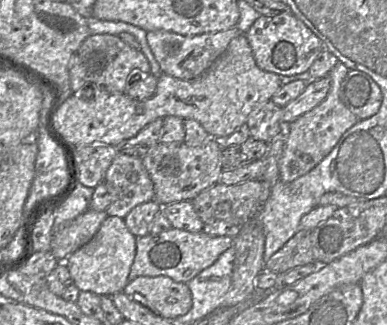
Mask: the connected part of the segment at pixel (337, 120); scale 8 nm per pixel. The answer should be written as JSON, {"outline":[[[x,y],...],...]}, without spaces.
{"outline":[[[337,61],[328,74],[330,78],[330,89],[325,99],[315,108],[286,125],[286,141],[279,159],[279,179],[282,181],[291,182],[312,170],[332,151],[342,135],[359,121],[356,115],[340,100],[340,85],[348,71],[349,69],[343,63]]]}

